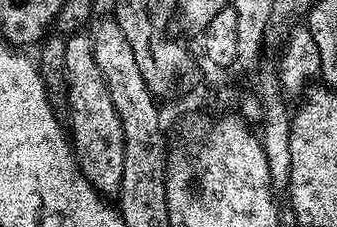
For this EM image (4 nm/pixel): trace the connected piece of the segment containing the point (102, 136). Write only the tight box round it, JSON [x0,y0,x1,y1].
[64,32,124,196]

